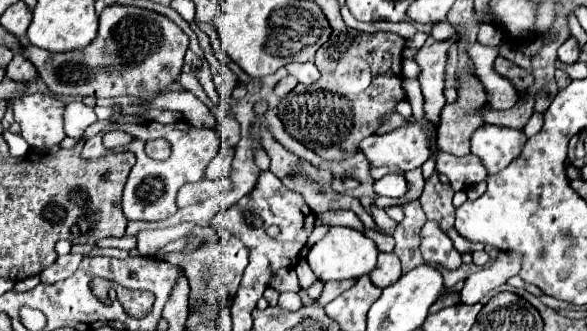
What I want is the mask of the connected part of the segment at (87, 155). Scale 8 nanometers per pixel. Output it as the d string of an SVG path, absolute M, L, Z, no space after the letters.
M104 131L98 133L98 135L94 135L92 139L88 139L88 141L84 143L82 159L100 159L100 157L104 157L104 155L108 153L106 147L102 145L102 135L104 135Z

